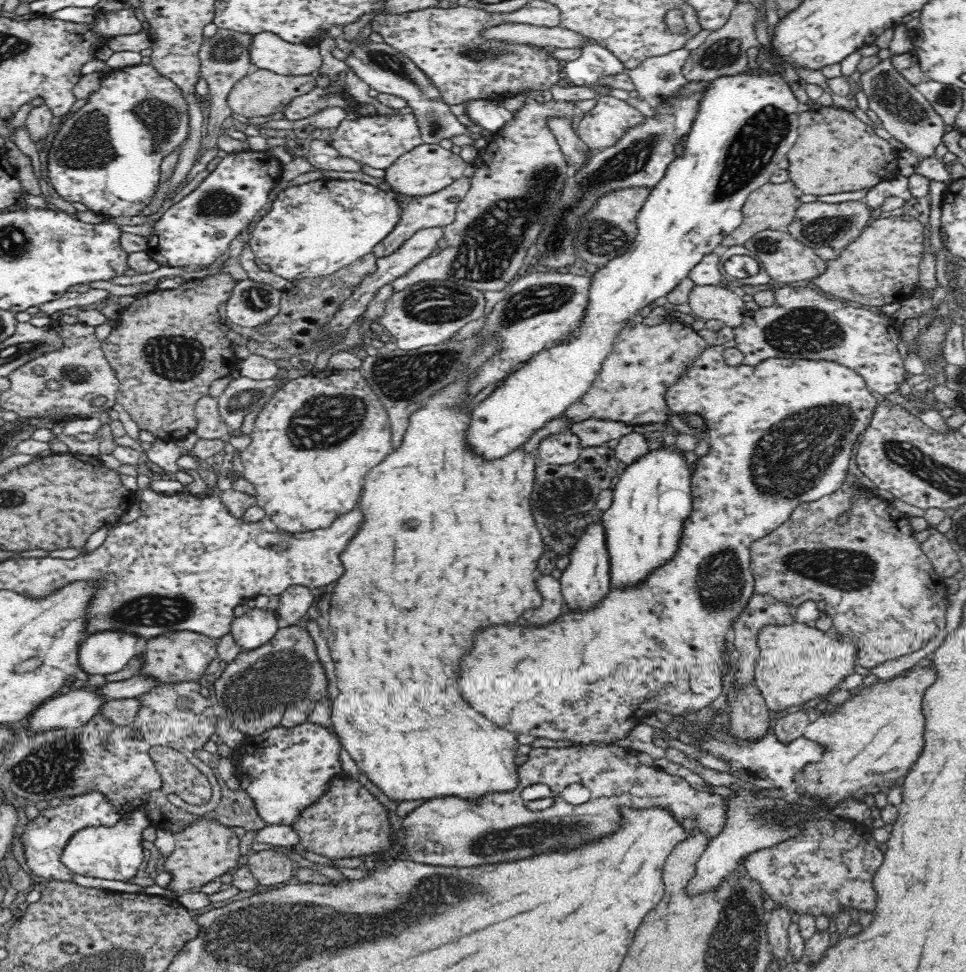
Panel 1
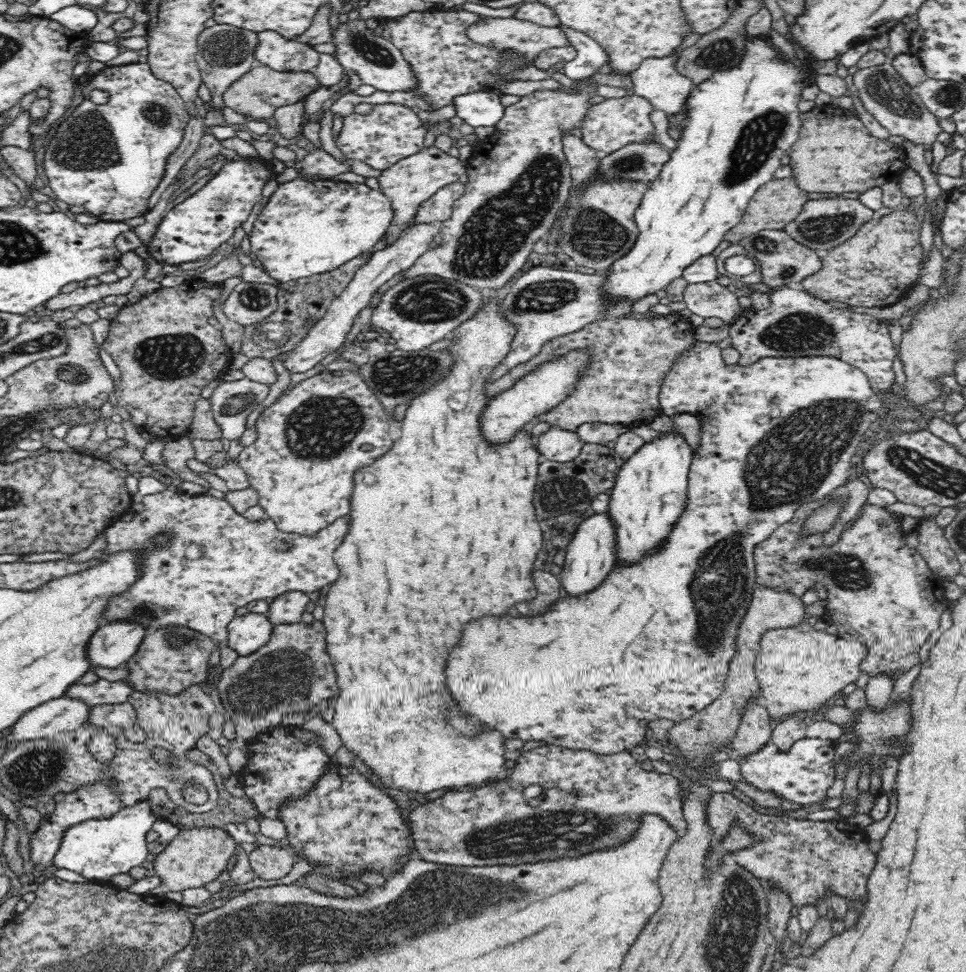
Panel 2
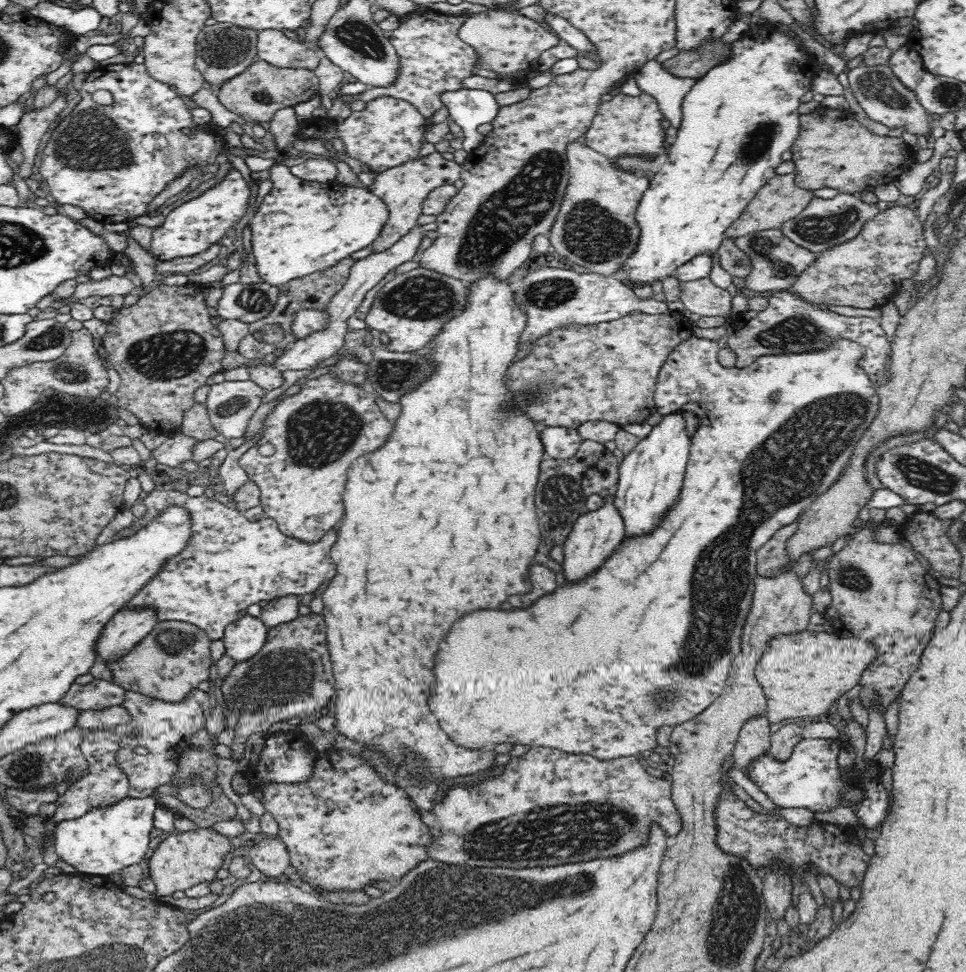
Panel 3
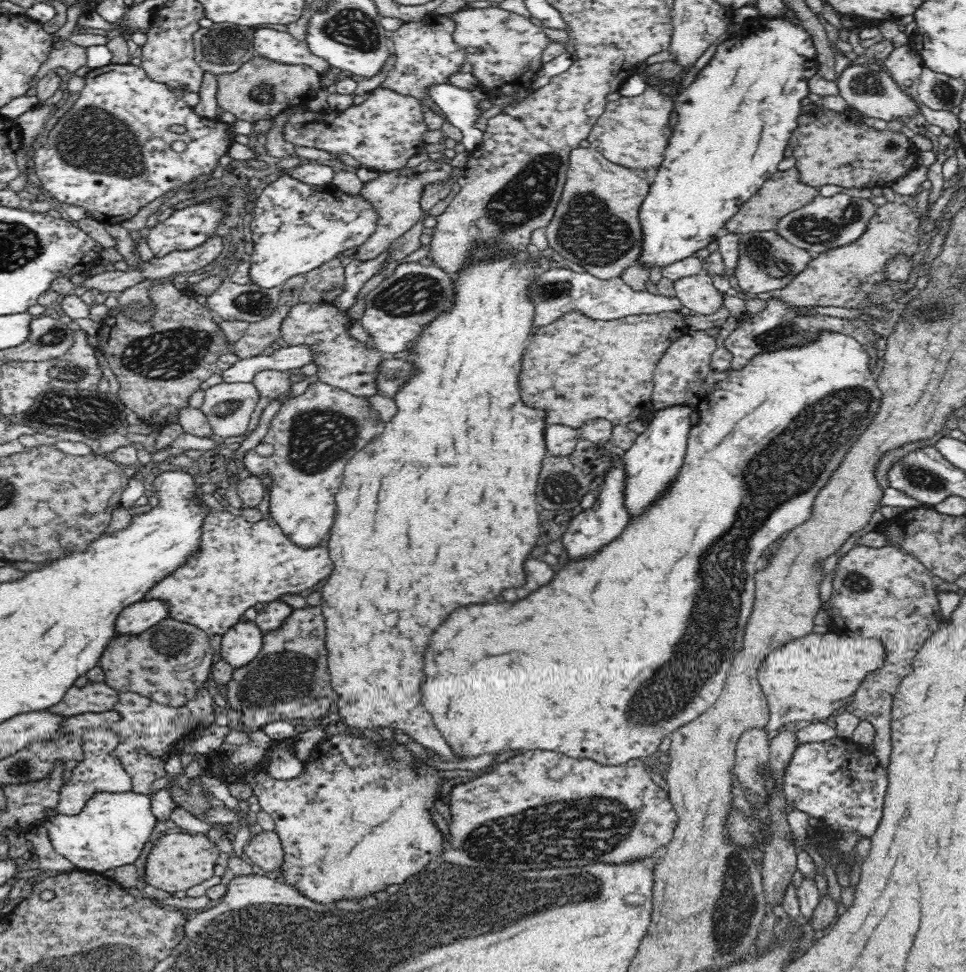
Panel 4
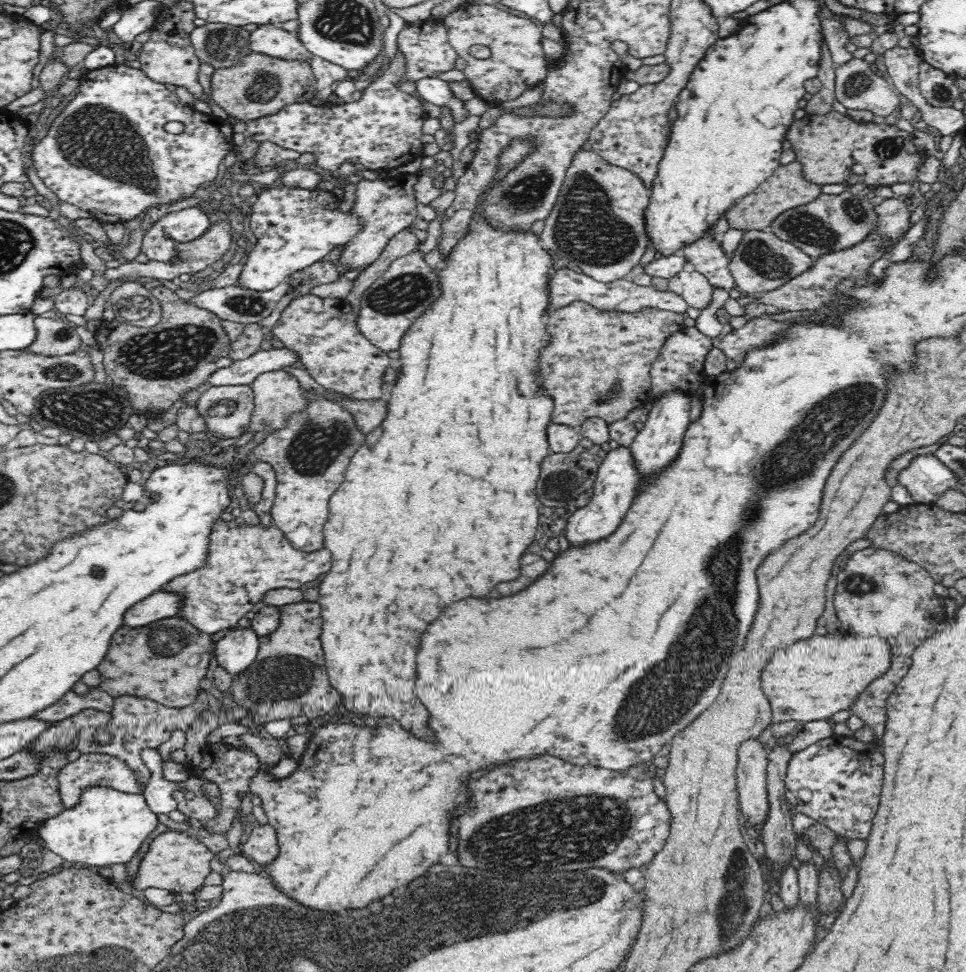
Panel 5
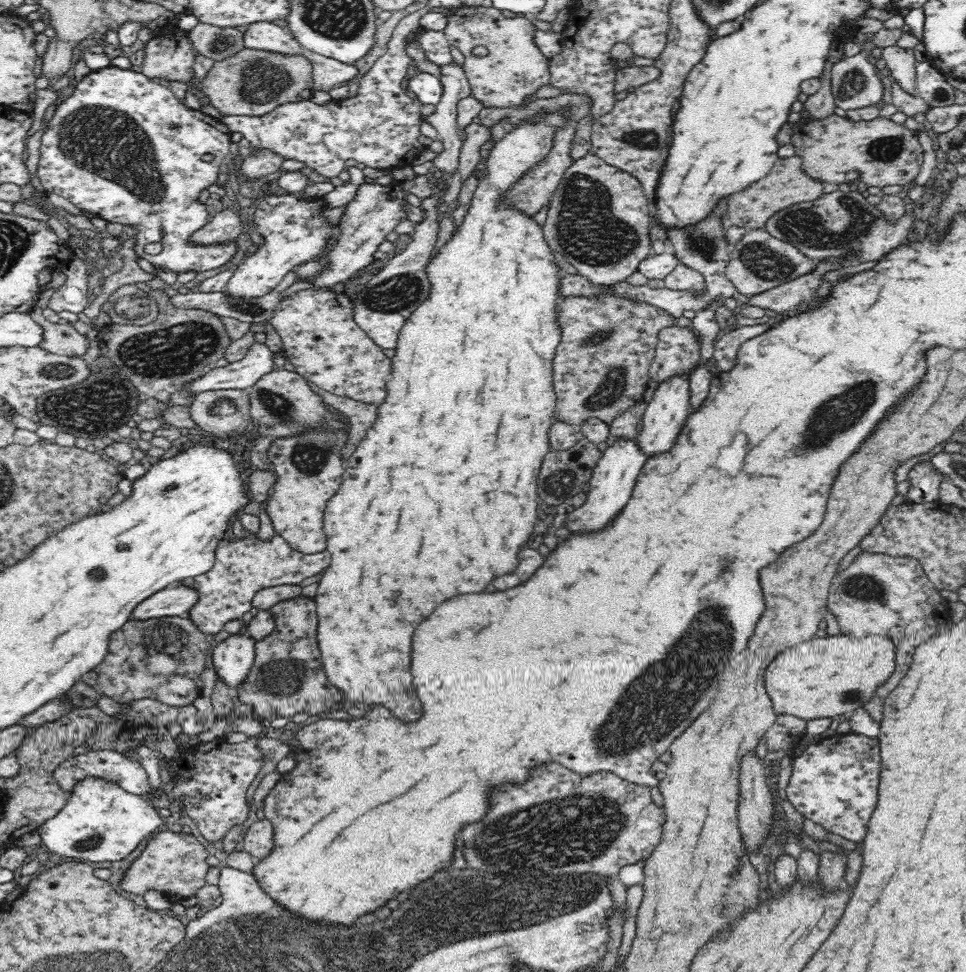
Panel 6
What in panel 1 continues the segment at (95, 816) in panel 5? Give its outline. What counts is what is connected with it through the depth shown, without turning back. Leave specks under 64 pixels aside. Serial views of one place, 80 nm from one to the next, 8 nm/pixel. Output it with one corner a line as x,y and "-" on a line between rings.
144,808
122,815
121,820
114,826
87,826
78,830
66,843
60,854
60,861
72,873
90,878
126,882
128,878
137,876
139,873
140,865
144,860
143,832
150,826
151,821

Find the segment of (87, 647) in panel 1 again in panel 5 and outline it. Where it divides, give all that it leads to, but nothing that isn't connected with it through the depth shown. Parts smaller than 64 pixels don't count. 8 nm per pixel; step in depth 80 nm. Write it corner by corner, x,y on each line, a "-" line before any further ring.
163,589
130,607
124,615
123,624
136,628
160,621
161,618
178,617
184,604
186,599
181,594

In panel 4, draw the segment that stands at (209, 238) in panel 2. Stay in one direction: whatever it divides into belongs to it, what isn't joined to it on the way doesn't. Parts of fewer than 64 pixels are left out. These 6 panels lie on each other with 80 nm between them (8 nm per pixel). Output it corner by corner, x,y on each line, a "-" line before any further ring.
218,199
211,203
202,203
195,206
175,210
172,215
158,223
151,223
148,227
146,243
153,252
156,258
162,258
170,254
172,250
190,250
194,246
200,246
206,238
210,238
212,234
216,234
215,228
218,228
220,220
224,218
224,206
227,201
225,199

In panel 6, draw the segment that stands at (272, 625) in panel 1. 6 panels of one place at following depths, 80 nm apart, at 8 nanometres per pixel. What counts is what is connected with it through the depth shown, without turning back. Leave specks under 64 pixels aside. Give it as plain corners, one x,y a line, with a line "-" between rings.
231,635
212,650
212,668
217,678
232,690
245,682
254,666
254,639
248,635

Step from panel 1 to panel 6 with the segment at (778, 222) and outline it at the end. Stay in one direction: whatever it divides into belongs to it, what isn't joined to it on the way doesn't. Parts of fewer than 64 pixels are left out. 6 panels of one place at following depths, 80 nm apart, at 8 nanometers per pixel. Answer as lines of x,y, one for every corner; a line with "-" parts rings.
801,156
780,158
774,162
774,166
770,168
770,172
764,178
760,178
727,198
728,223
748,230
762,229
764,222
774,216
778,210
794,203
816,200
823,193
824,184
806,176
802,162

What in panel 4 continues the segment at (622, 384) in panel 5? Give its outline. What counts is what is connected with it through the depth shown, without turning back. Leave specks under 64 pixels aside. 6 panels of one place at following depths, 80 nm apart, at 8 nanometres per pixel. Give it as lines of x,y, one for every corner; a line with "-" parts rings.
570,310
570,312
562,314
562,316
558,318
558,321
552,322
547,326
542,326
540,329
536,329
533,337
530,339
528,348
526,348
524,366
521,368
521,373
519,374
519,380
522,382
522,400
524,400
528,406
539,406
539,408
543,408
546,411
545,422
548,425
571,426
577,430
584,422
596,418
609,420
614,425
627,425
633,420
645,420
646,416
653,411
651,399
654,389
652,376
654,368
656,368
660,358
666,353
669,346
675,341
678,341
678,338
688,334
688,330
689,328
686,322
684,322
684,315
680,312
630,315
610,321
602,321
596,320
595,318
588,318
579,310

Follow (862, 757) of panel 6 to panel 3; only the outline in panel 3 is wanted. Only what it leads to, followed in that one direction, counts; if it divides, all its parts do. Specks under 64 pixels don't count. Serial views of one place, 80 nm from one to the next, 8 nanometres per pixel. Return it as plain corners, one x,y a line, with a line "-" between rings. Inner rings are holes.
804,739
796,744
791,757
784,762
770,757
769,754
754,759
750,766
749,778
759,786
775,805
784,808
806,808
814,813
829,813
841,808
850,807
857,817
857,826
866,831
876,829
886,818
888,808
888,791
880,782
881,770
874,766
876,762
865,762
864,769
854,764
842,768
838,764
838,754
843,742
836,739
-
848,788
861,791
860,802
849,802
844,798

